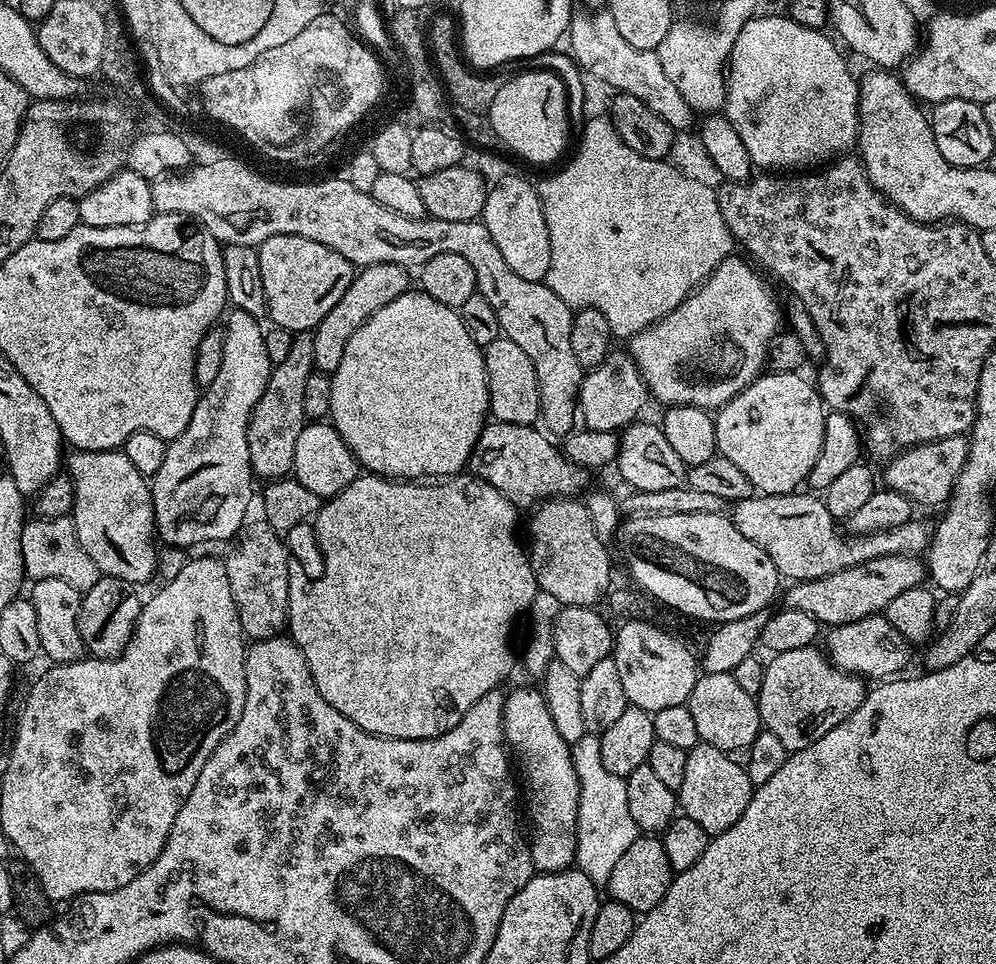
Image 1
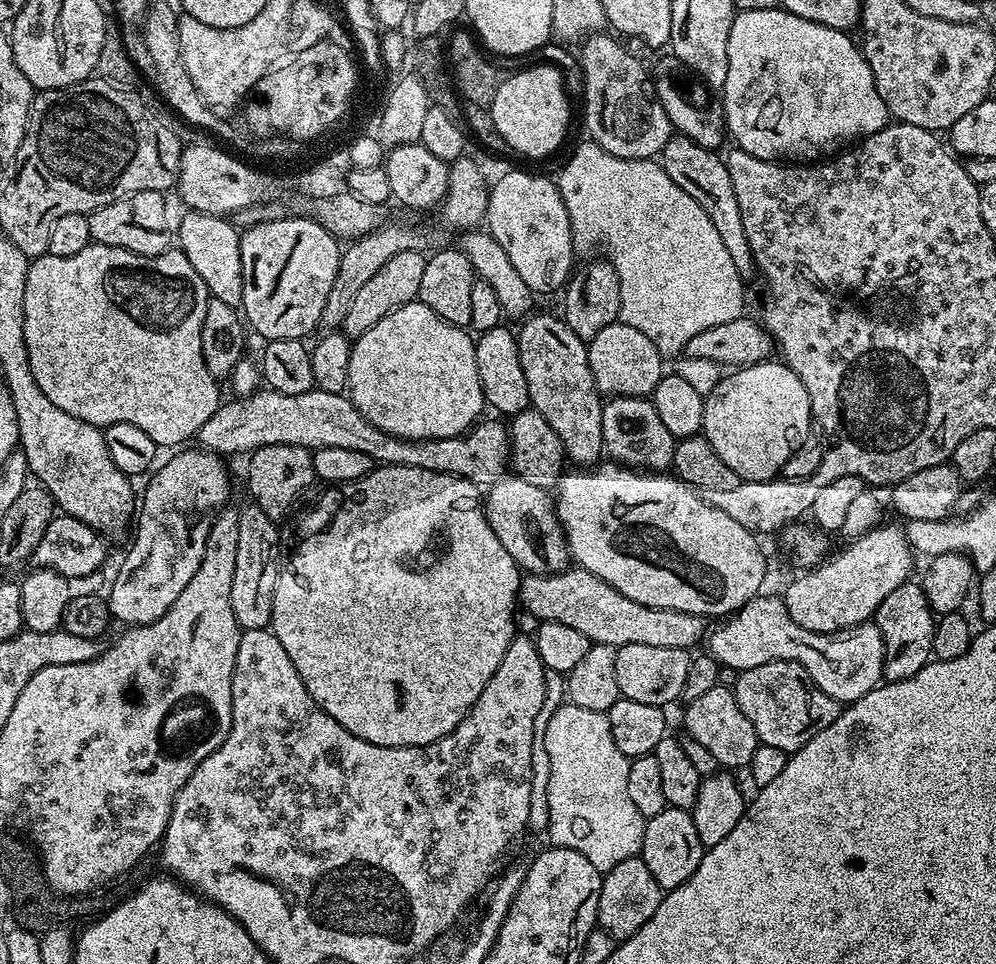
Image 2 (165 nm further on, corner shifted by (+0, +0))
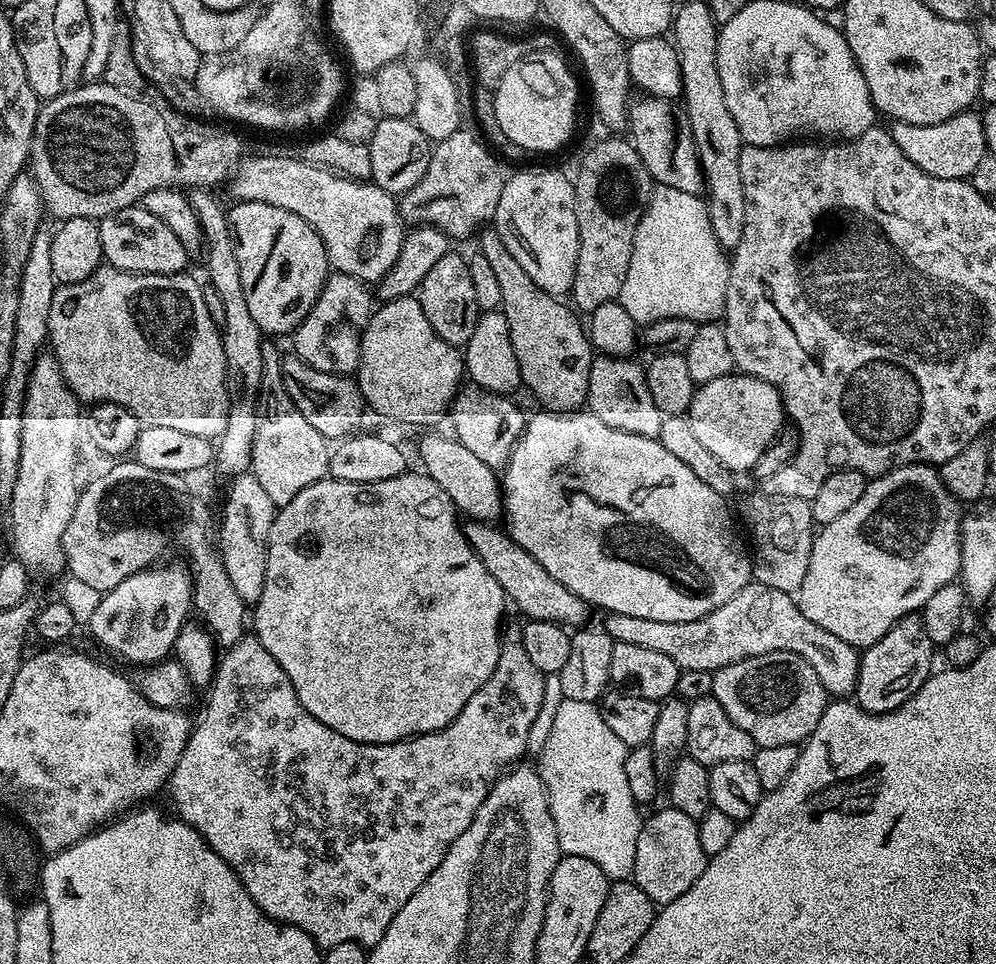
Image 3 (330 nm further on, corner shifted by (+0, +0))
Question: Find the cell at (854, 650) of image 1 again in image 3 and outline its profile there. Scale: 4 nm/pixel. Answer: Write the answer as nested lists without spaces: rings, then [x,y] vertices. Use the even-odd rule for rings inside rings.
[[[749,582],[730,598],[730,602],[722,602],[718,610],[706,614],[703,618],[694,618],[694,622],[653,622],[651,618],[634,618],[630,614],[607,613],[603,617],[602,627],[610,634],[614,642],[634,642],[634,646],[646,646],[649,650],[658,650],[661,654],[670,654],[674,662],[681,670],[706,670],[717,672],[722,666],[730,666],[734,662],[742,662],[746,658],[754,658],[758,654],[770,654],[771,652],[789,652],[798,654],[810,666],[814,666],[814,674],[822,682],[822,686],[829,697],[844,696],[855,693],[856,679],[860,669],[861,653],[854,646],[842,642],[834,634],[822,630],[822,626],[810,622],[806,614],[796,604],[793,593],[776,590],[773,587]]]

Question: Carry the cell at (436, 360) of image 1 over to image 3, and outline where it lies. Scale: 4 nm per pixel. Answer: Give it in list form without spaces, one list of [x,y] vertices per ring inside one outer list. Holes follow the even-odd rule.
[[[403,296],[397,300],[381,303],[368,319],[364,334],[360,337],[360,367],[354,373],[364,395],[365,405],[380,416],[401,420],[404,424],[428,424],[449,411],[461,387],[460,379],[466,376],[461,349],[455,344],[447,344],[426,322],[419,299]]]

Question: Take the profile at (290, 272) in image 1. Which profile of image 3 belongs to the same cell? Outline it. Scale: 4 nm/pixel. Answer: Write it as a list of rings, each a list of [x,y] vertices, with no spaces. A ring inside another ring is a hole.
[[[242,200],[233,203],[233,205],[233,208],[229,207],[227,209],[228,228],[232,231],[232,241],[236,244],[238,262],[242,270],[242,290],[246,290],[246,303],[250,314],[254,318],[254,322],[258,322],[260,331],[269,337],[280,336],[283,332],[285,334],[291,334],[296,331],[296,327],[302,322],[302,318],[306,318],[306,314],[310,314],[310,310],[314,306],[314,302],[318,298],[322,286],[329,278],[330,265],[328,263],[328,251],[324,249],[322,238],[318,238],[316,231],[305,220],[298,218],[298,214],[290,214],[290,210],[282,210],[278,206],[270,206],[266,202],[254,202],[253,200]]]

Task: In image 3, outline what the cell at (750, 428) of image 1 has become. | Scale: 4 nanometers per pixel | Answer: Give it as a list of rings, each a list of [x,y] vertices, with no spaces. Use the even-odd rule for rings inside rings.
[[[729,374],[699,385],[686,413],[690,426],[706,450],[731,472],[747,473],[762,458],[762,450],[786,424],[784,401],[778,390],[762,378]]]

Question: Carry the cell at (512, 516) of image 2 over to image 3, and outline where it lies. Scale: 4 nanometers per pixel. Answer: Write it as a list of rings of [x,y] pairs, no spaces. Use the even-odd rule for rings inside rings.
[[[428,432],[420,440],[420,460],[423,471],[450,498],[450,502],[456,507],[457,513],[463,514],[468,520],[483,520],[496,522],[501,519],[504,510],[504,498],[502,495],[502,480],[497,469],[486,466],[486,462],[480,461],[462,442],[458,442],[451,435],[443,436],[440,432]]]

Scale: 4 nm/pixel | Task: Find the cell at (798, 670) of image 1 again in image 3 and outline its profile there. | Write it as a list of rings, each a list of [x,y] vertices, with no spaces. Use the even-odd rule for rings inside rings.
[[[789,652],[758,654],[754,658],[722,666],[712,673],[711,696],[720,703],[722,710],[726,710],[726,714],[730,714],[730,722],[734,722],[734,726],[750,734],[757,748],[803,745],[814,726],[819,725],[818,718],[824,717],[826,706],[830,703],[828,692],[822,686],[818,674],[814,674],[814,666],[810,666],[810,662],[806,662],[798,654]]]

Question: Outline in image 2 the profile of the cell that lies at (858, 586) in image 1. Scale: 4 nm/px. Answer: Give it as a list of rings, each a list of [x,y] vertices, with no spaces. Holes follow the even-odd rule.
[[[569,566],[562,572],[549,572],[543,576],[525,575],[520,581],[520,595],[518,604],[532,616],[537,616],[537,621],[562,622],[562,626],[571,626],[573,630],[579,630],[586,634],[586,638],[593,644],[605,644],[621,648],[627,644],[634,646],[663,646],[669,650],[692,650],[696,643],[705,639],[710,624],[705,617],[695,616],[682,610],[670,610],[669,608],[655,608],[654,606],[642,606],[642,602],[634,602],[634,598],[626,598],[626,594],[618,594],[614,586],[602,582],[594,574],[590,574],[585,568]]]

